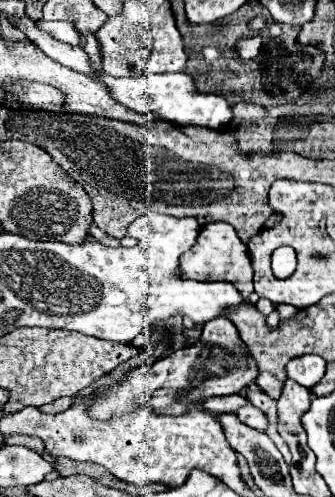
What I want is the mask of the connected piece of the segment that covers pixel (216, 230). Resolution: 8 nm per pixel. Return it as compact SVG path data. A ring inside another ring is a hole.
M208 223L202 227L196 245L180 257L180 267L186 279L196 281L230 281L236 285L236 289L248 299L248 295L254 291L252 287L252 259L248 257L246 243L240 241L234 227L228 223Z

